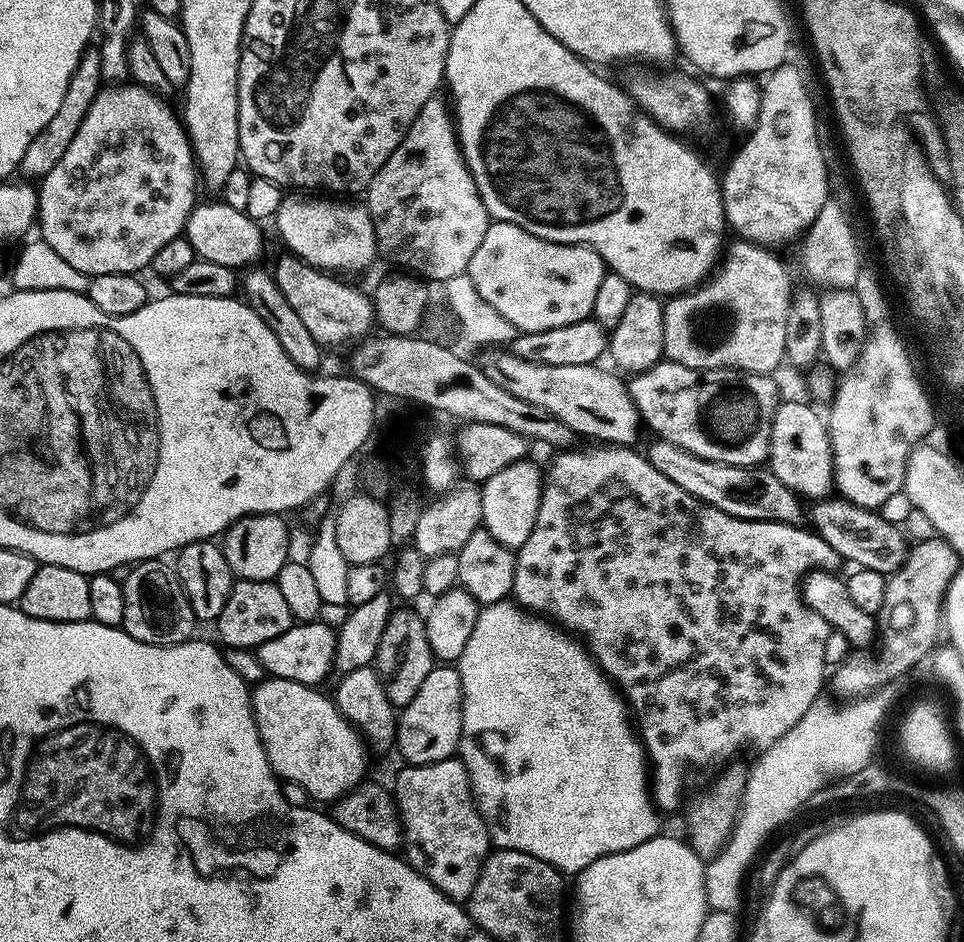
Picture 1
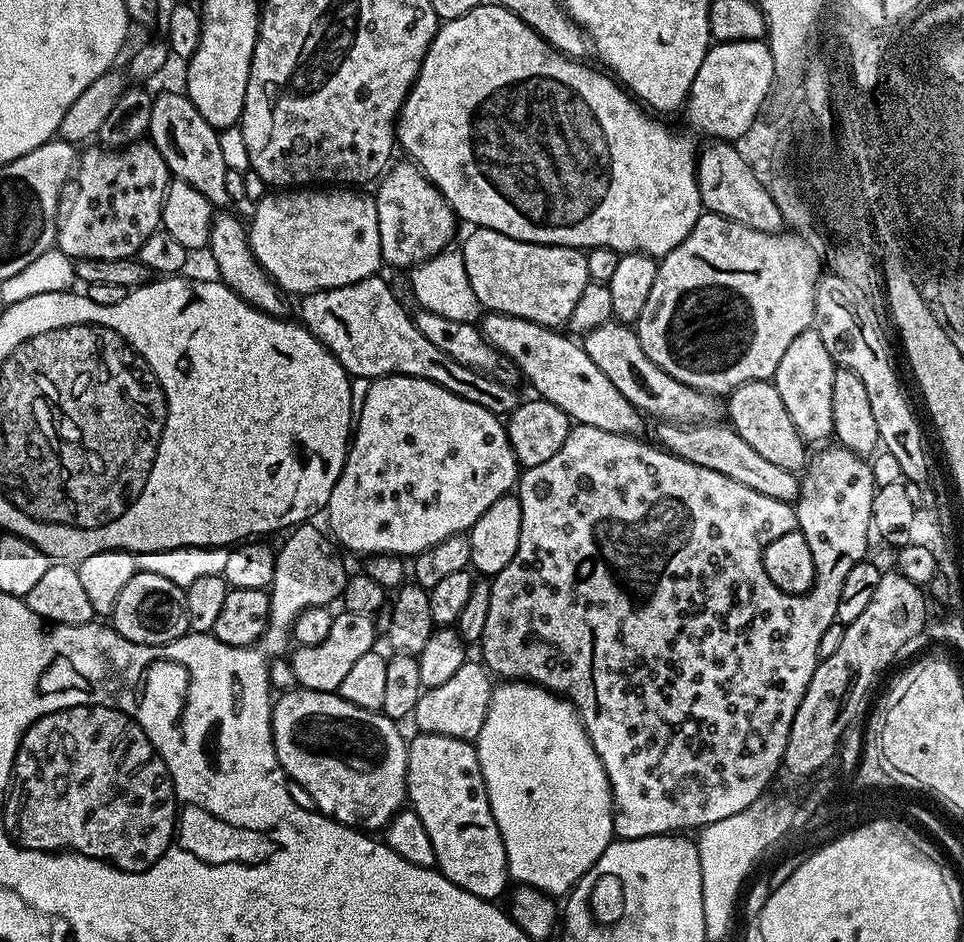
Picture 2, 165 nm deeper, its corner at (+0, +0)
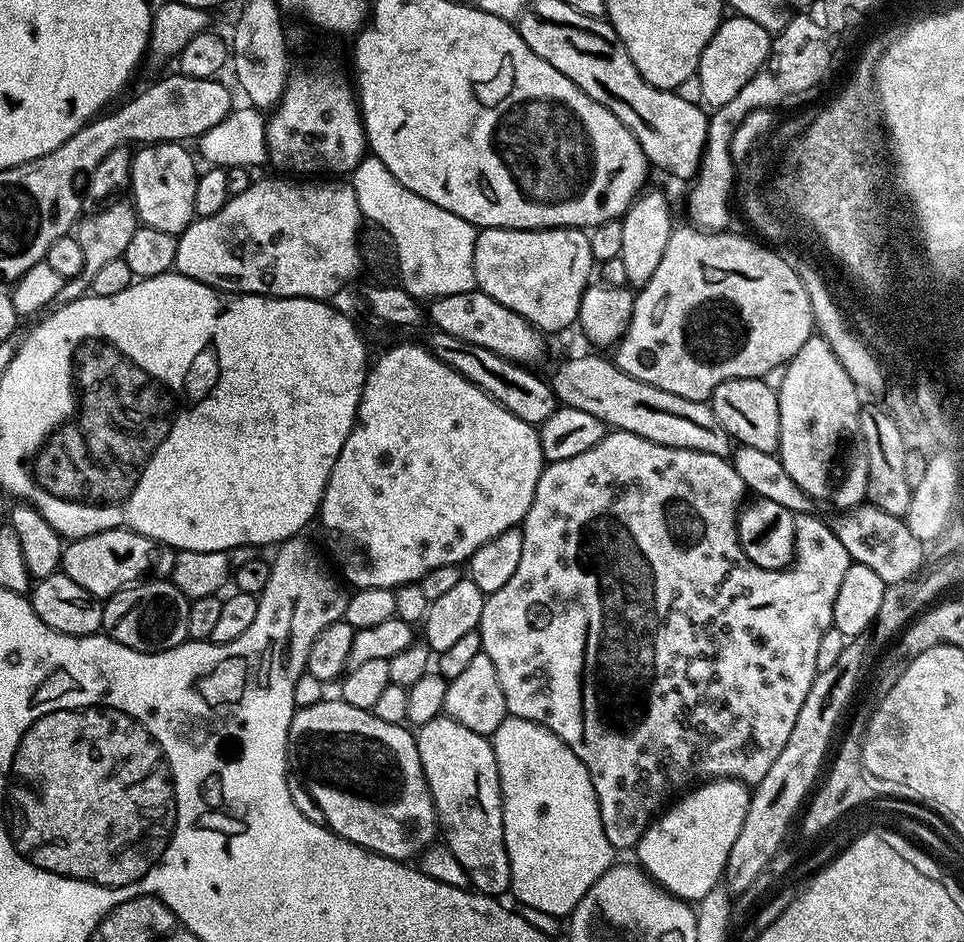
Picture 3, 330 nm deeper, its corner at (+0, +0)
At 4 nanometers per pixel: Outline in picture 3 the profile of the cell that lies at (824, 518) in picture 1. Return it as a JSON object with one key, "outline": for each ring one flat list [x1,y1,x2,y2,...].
{"outline":[[572,356,569,360,564,360,561,364,556,364,552,368,552,373,547,373,546,379,548,385,552,388,557,401,565,408,573,408,574,410,586,410,586,414,594,414,594,418,598,418,609,429,619,430,621,432,629,432,630,434,638,434,642,438,646,438,650,442,658,442,662,446,670,446,671,448,681,448,682,450,698,450,706,454,714,454,715,456,727,457,733,451,734,441,728,435,728,431,720,425,718,418,714,418,714,410,711,403,702,400,691,400,690,398,678,398,678,394,670,394,670,390,658,390,658,386,650,386,646,382,642,382,638,378,634,378,630,374,626,374,616,366,615,359,604,356]]}

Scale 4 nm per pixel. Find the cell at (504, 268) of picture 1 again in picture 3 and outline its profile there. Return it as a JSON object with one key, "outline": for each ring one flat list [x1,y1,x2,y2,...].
{"outline":[[481,228,474,242,476,288,514,310,541,333,560,332,577,323,582,294,594,276,588,232,583,228]]}

